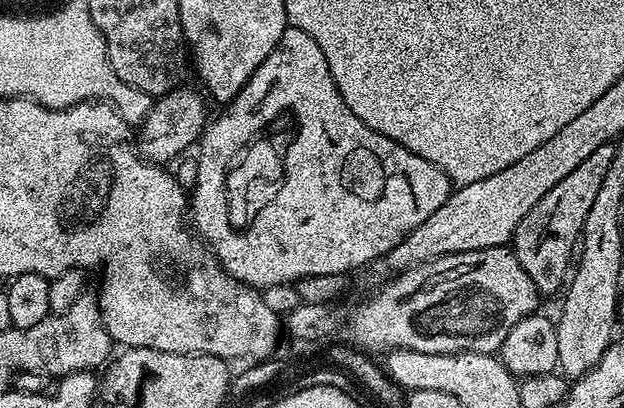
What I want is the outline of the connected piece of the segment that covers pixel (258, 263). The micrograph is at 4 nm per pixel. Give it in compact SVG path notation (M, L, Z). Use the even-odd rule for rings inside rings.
M286 27L275 50L263 58L259 70L247 78L243 90L239 90L236 98L220 111L214 120L212 117L206 123L201 133L201 157L197 160L193 192L191 188L187 200L187 216L193 231L213 249L217 263L225 272L254 290L264 290L276 284L296 285L298 280L312 276L344 277L345 272L353 272L372 260L380 261L391 249L399 246L415 226L427 222L427 218L431 218L431 214L435 214L449 197L451 181L442 168L427 162L427 158L419 158L419 154L411 154L411 150L371 130L367 122L351 114L351 106L343 102L335 78L331 78L319 42L298 28ZM285 107L297 108L297 116L301 116L301 136L297 136L297 144L293 144L293 152L289 152L289 184L285 184L285 192L277 196L281 212L269 216L269 220L261 220L249 236L233 236L229 224L225 224L225 204L221 204L221 168L225 168L229 152L233 152L241 140L249 140L249 136L253 136L273 112L281 112Z

